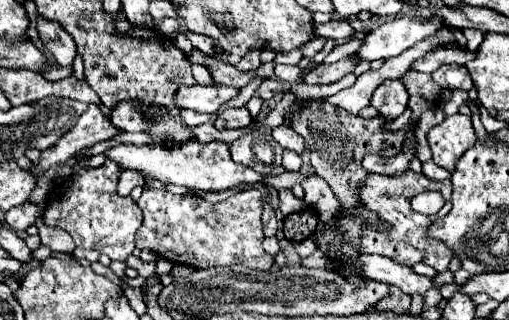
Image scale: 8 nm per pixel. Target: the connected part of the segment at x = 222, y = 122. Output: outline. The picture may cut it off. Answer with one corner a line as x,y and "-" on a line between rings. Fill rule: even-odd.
241,107
241,109
225,109
215,119
215,127
217,129
241,129
241,127
247,127
249,123
251,123
251,117
249,117
247,107

